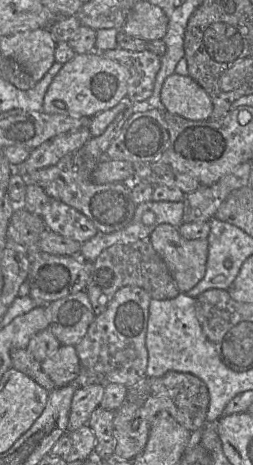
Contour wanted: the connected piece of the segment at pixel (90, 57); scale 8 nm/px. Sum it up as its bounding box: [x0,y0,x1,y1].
[42,50,128,118]

